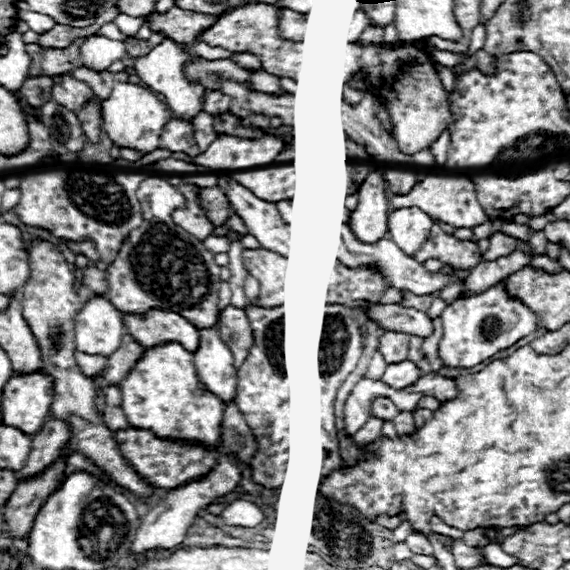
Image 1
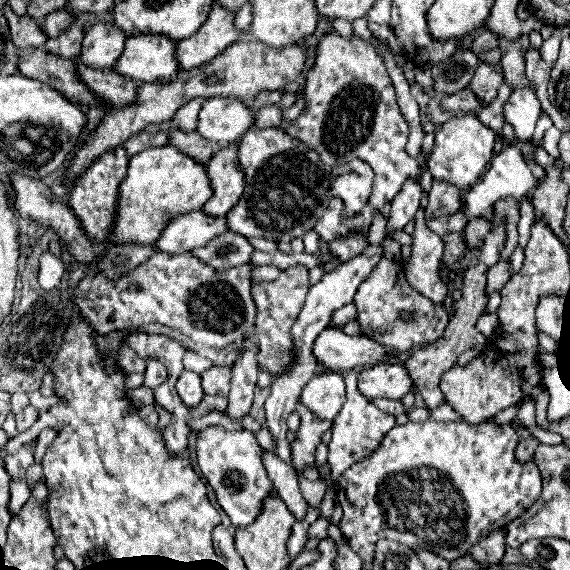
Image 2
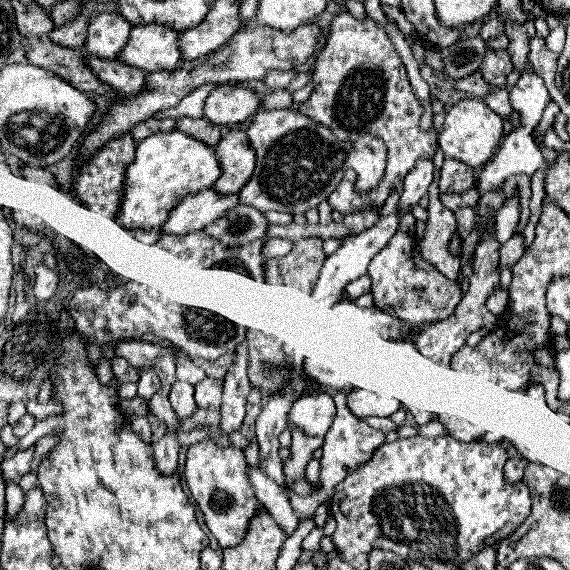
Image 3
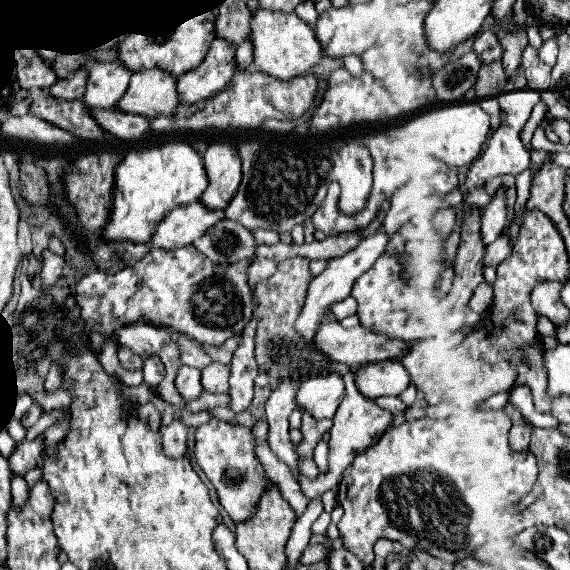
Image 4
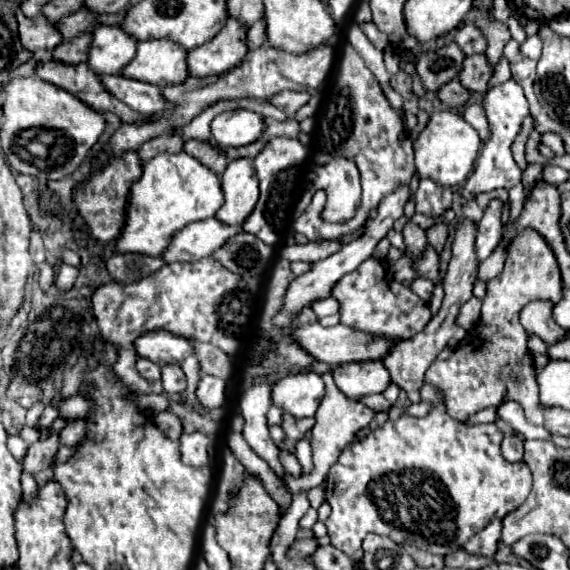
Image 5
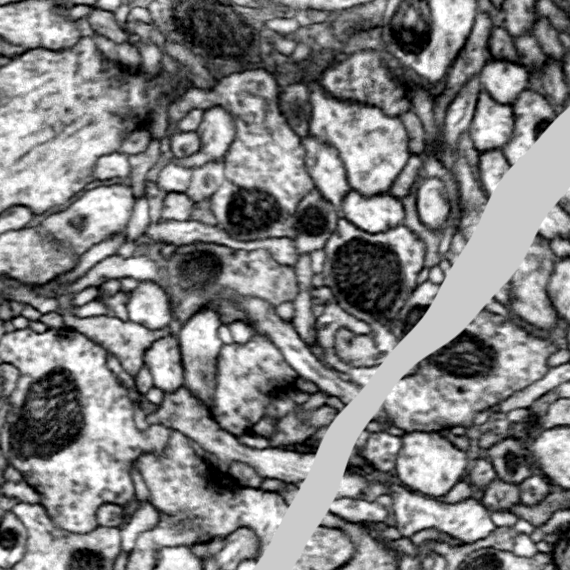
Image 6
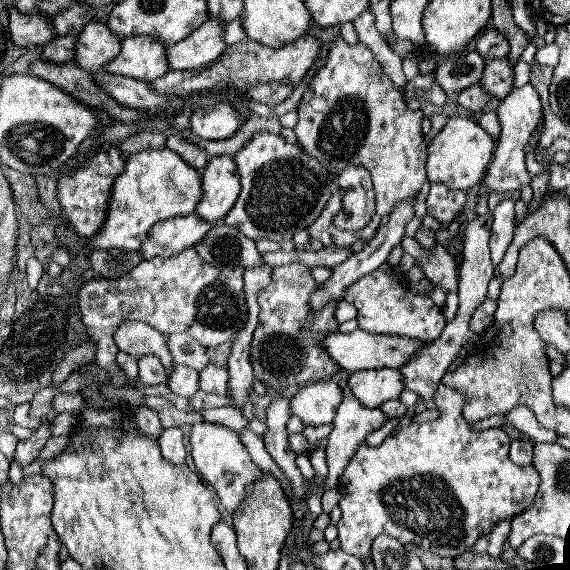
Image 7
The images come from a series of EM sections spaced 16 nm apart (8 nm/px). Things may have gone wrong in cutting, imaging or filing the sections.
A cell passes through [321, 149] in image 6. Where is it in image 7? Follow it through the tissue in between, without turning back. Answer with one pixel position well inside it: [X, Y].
[167, 239]

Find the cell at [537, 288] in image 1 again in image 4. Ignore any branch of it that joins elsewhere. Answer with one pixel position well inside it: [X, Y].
[262, 540]

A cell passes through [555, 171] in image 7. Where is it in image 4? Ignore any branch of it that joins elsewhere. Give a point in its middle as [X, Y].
[566, 160]

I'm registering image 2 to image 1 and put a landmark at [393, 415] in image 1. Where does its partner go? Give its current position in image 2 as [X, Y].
[150, 384]

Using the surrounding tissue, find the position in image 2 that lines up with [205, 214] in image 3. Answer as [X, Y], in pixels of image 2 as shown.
[193, 236]

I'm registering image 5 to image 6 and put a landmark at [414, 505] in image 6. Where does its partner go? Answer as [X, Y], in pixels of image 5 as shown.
[488, 167]

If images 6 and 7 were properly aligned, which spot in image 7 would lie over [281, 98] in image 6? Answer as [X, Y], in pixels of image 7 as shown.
[105, 276]

